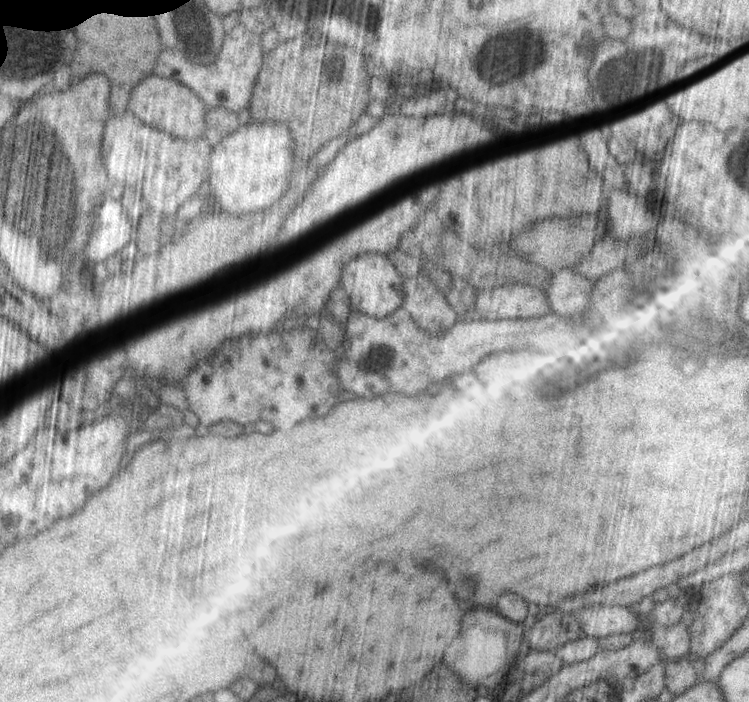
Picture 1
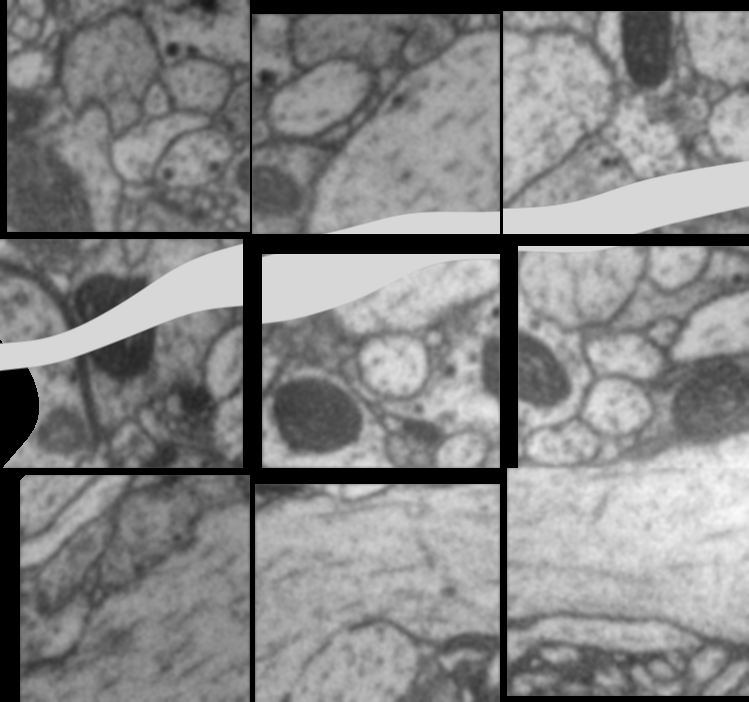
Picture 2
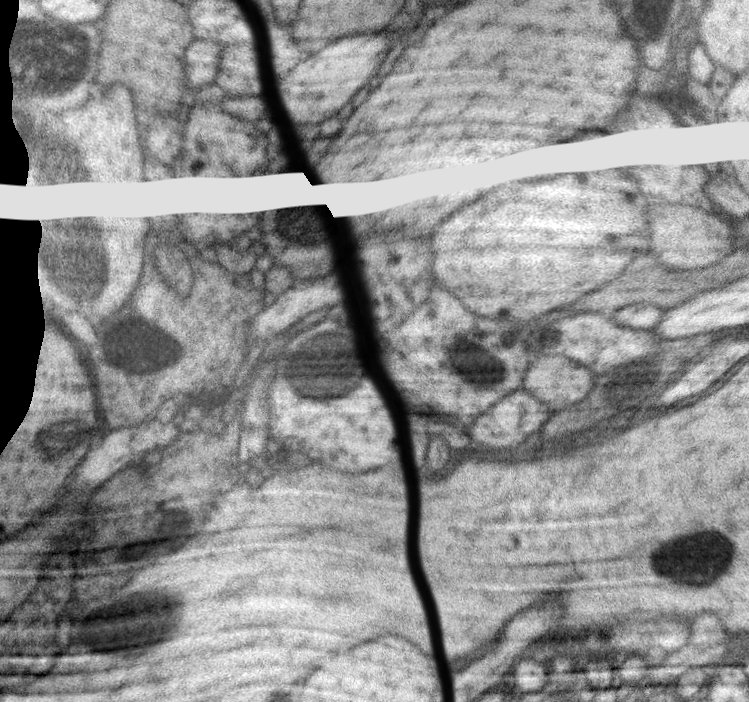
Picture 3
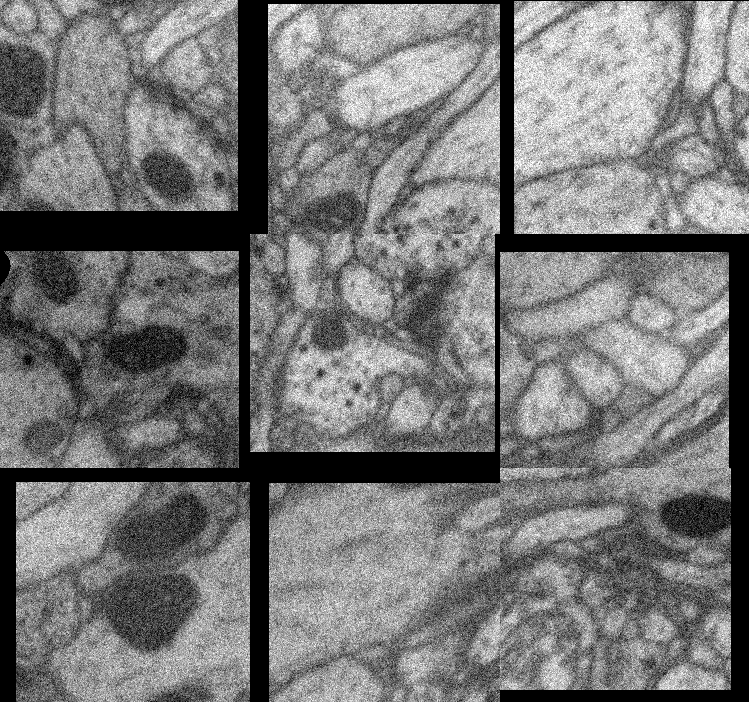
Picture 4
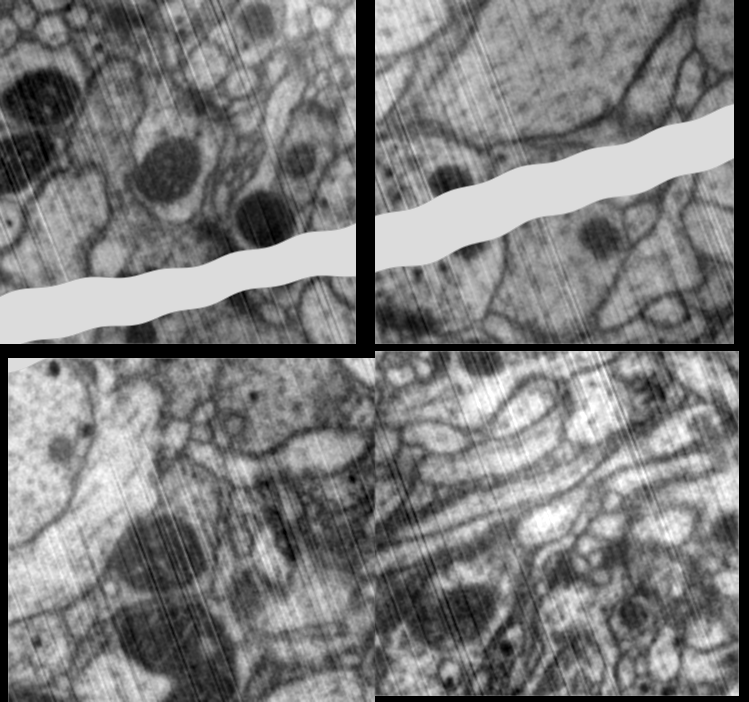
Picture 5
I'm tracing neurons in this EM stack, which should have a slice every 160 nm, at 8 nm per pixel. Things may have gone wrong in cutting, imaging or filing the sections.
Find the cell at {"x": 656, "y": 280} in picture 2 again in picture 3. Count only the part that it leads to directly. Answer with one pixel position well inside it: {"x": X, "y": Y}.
{"x": 690, "y": 238}

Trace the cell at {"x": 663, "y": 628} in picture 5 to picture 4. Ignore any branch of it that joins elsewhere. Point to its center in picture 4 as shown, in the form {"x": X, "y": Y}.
{"x": 656, "y": 627}

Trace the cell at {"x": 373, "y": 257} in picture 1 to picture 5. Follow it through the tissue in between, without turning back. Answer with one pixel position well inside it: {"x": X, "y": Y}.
{"x": 345, "y": 337}

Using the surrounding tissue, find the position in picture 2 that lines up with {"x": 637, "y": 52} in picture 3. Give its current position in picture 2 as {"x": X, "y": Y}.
{"x": 638, "y": 80}

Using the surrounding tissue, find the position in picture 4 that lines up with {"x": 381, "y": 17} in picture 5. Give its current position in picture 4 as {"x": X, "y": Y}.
{"x": 432, "y": 67}

